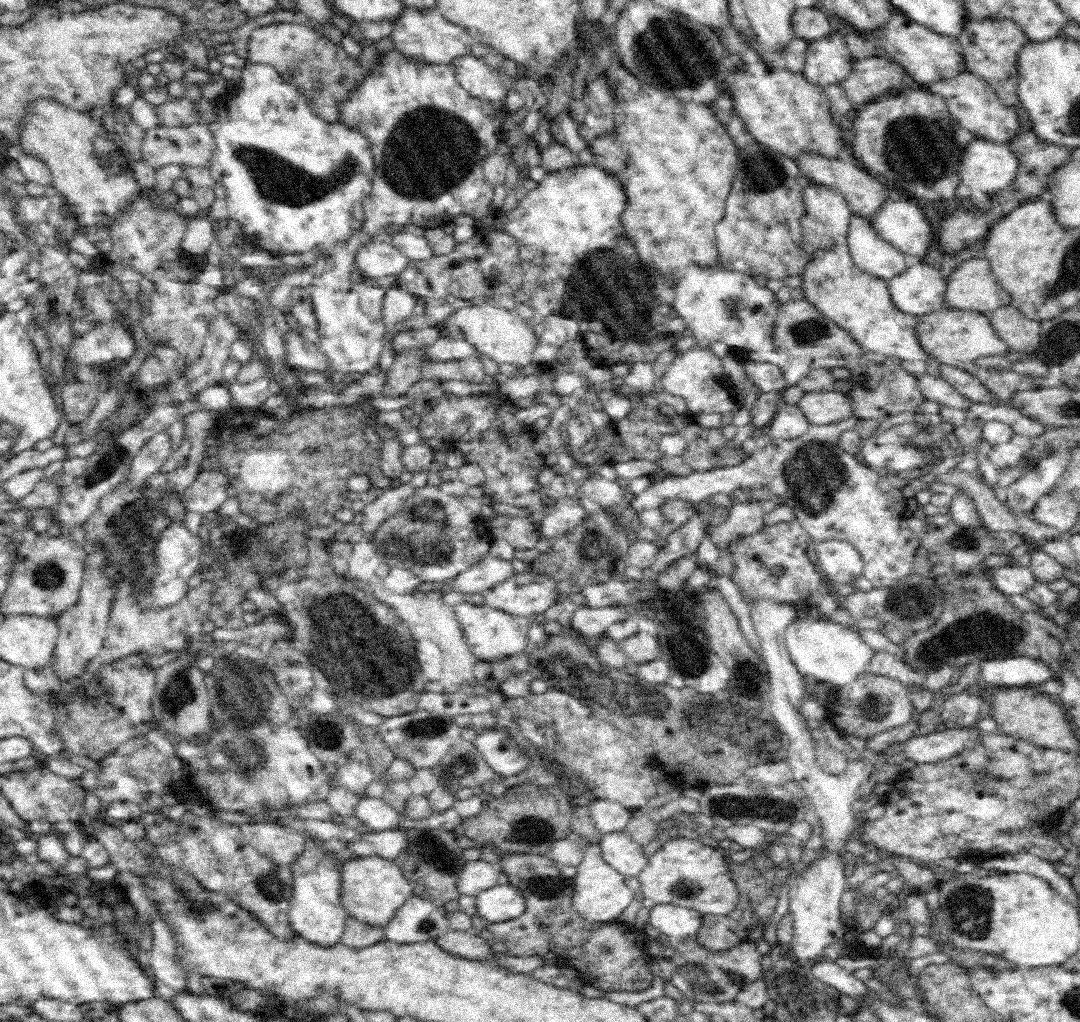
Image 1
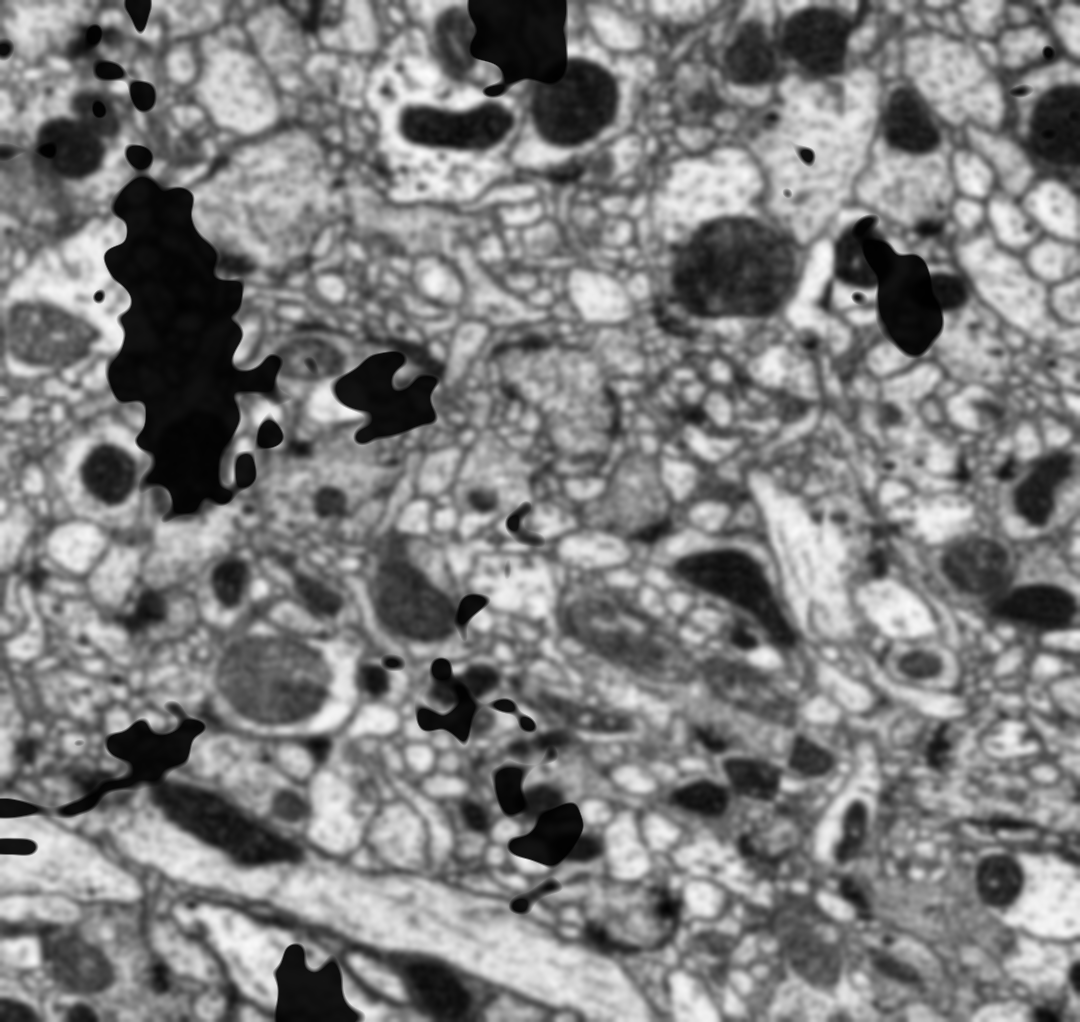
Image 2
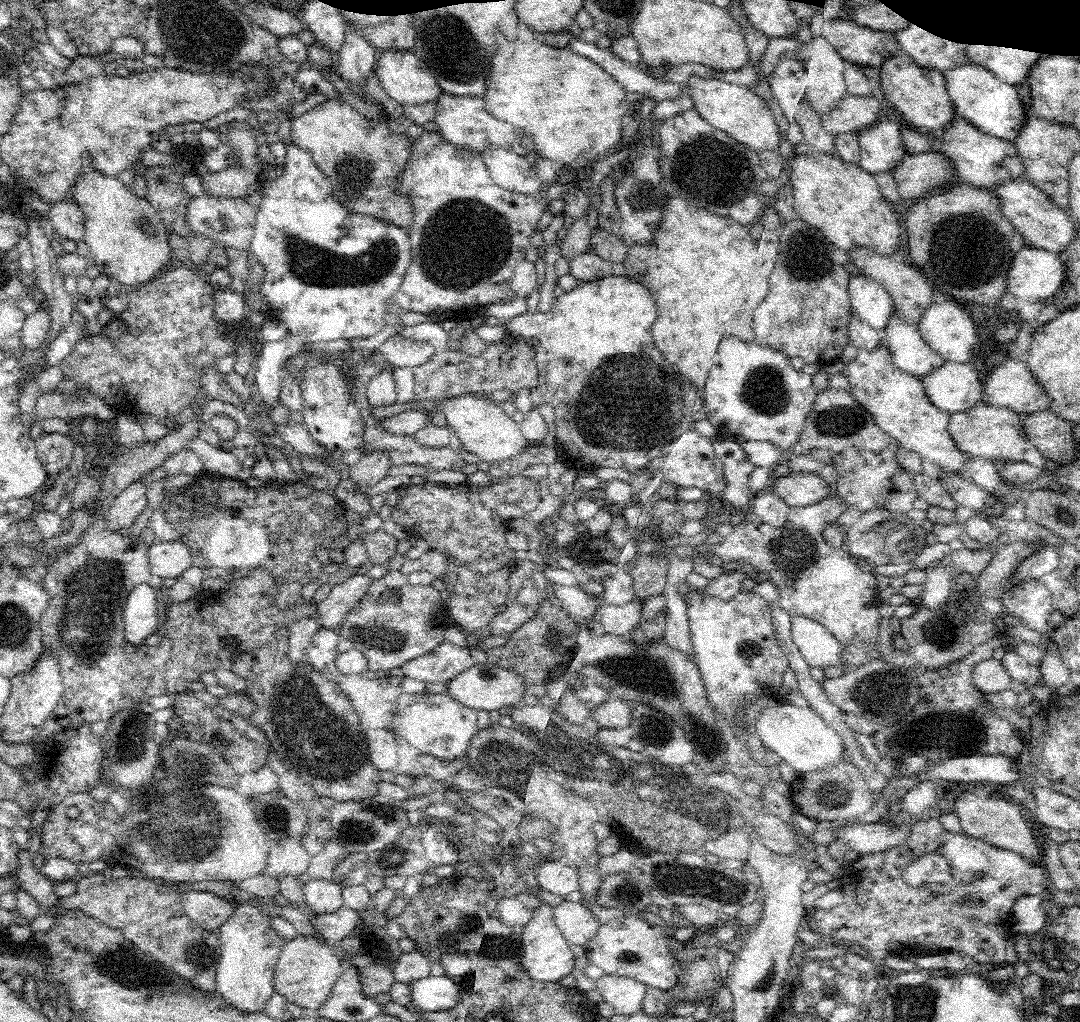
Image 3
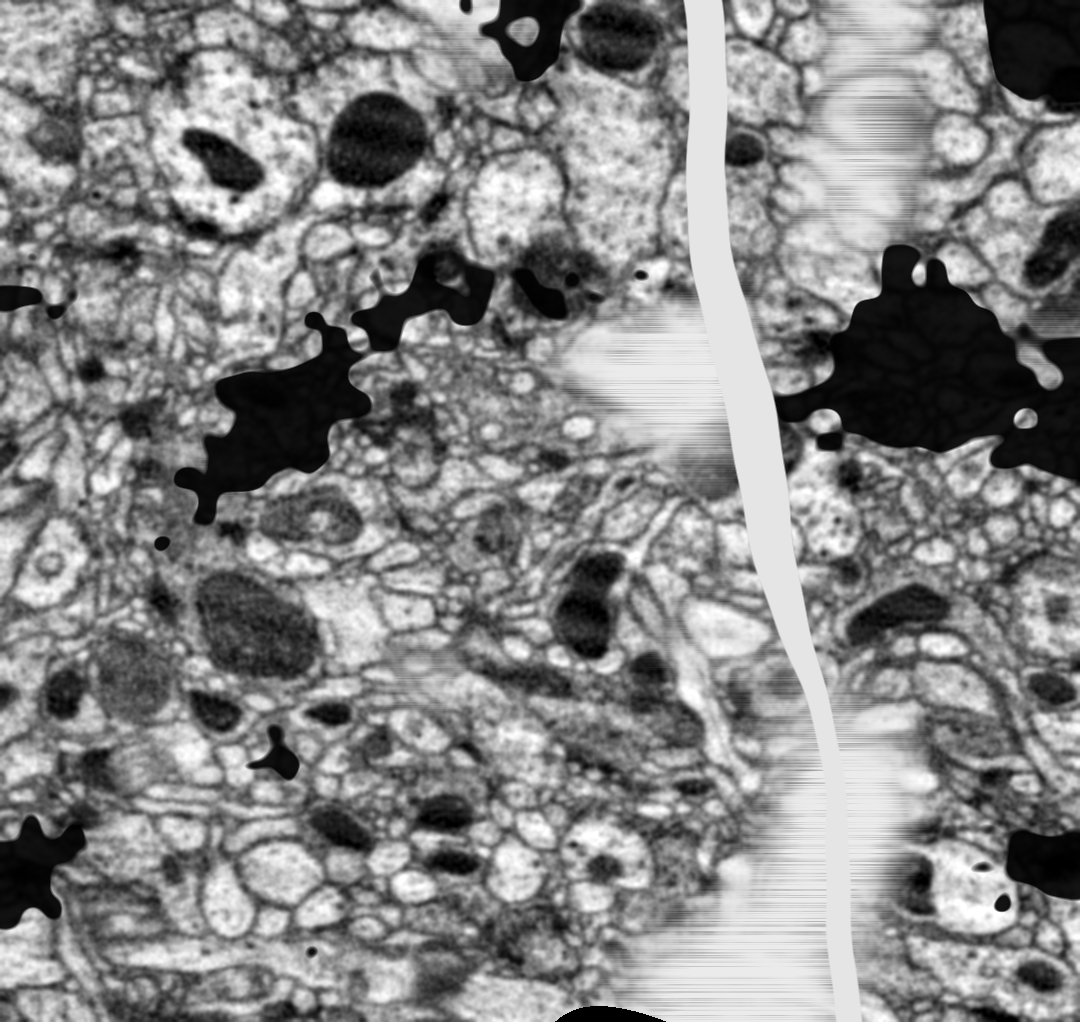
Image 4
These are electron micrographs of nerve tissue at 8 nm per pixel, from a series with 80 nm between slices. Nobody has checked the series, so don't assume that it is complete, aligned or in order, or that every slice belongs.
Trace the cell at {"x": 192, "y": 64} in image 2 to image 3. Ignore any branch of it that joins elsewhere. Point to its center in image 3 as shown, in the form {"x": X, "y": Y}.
{"x": 68, "y": 220}

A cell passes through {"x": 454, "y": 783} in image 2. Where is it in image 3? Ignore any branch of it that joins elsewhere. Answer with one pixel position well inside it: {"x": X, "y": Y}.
{"x": 337, "y": 927}

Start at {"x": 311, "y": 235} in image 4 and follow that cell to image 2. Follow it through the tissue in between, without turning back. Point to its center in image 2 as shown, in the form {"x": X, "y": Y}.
{"x": 517, "y": 217}

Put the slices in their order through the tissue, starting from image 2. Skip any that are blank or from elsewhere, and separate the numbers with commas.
2, 3, 1, 4

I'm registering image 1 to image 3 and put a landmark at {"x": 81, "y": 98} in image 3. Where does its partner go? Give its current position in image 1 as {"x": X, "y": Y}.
{"x": 37, "y": 36}

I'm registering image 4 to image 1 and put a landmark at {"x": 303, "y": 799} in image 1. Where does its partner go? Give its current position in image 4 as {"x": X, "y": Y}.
{"x": 202, "y": 782}

